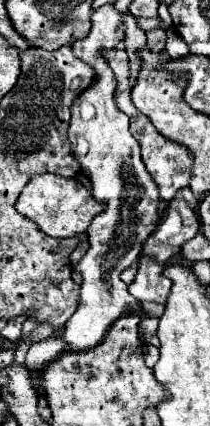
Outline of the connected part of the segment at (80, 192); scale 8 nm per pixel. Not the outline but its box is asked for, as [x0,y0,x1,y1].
[16,173,106,237]

